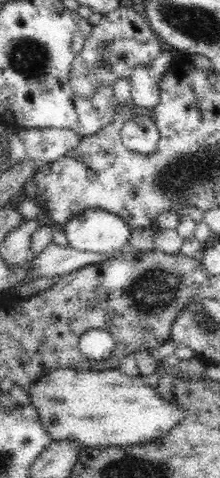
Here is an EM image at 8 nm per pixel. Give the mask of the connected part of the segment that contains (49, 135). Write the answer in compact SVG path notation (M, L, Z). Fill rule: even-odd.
M21 128L18 136L26 146L28 158L40 165L64 157L83 139L76 132L64 128Z

